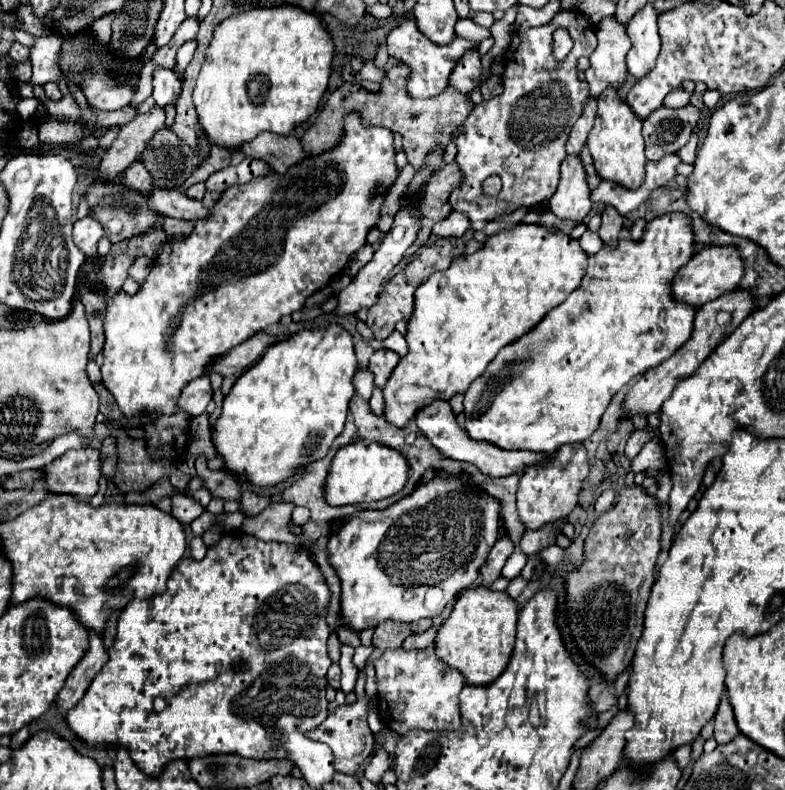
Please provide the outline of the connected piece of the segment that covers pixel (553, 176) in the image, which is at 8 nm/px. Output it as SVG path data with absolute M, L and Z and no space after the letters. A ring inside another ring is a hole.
M560 9L554 19L542 27L514 31L510 47L504 53L504 91L472 109L464 121L464 131L456 139L458 167L464 173L464 183L450 195L450 207L470 219L474 231L504 213L526 205L536 207L548 201L556 191L560 177L560 163L566 157L566 141L580 105L588 97L588 83L578 79L576 61L590 57L596 49L596 35L592 23L576 11ZM566 27L574 39L574 49L564 61L552 57L552 31ZM490 175L502 179L502 191L496 197L482 193L482 181Z

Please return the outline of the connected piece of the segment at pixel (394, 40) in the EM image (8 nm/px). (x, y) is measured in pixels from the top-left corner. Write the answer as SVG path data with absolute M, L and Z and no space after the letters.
M406 21L398 27L394 27L388 35L388 53L392 57L396 57L402 63L408 63L412 67L412 75L408 79L408 93L412 97L434 97L438 93L442 93L448 85L448 75L452 73L456 61L464 55L464 51L478 47L476 43L456 37L450 45L436 45L434 41L430 41L426 35L420 33L420 29L416 27L414 21Z

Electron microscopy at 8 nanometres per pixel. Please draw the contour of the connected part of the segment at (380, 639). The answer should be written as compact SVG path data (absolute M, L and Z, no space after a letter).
M420 619L418 623L400 623L400 621L384 621L374 629L374 647L394 649L400 647L402 641L412 633L424 633L432 627L430 619Z

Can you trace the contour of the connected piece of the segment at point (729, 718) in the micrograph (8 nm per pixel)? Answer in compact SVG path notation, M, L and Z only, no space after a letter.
M728 693L722 695L722 701L718 705L718 711L714 715L714 739L718 743L728 743L728 739L732 739L738 731L736 719L734 719L734 711L728 699Z

